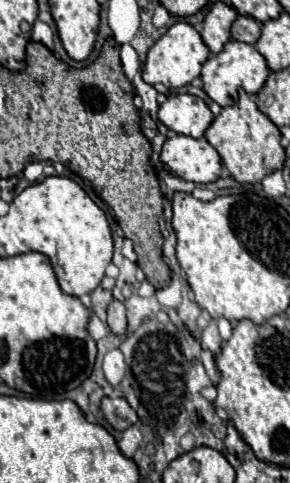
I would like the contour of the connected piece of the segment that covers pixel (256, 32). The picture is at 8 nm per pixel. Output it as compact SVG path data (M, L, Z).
M238 16L234 20L234 24L232 24L230 34L232 34L234 40L254 44L258 40L258 36L260 36L260 22L256 22L250 16Z

